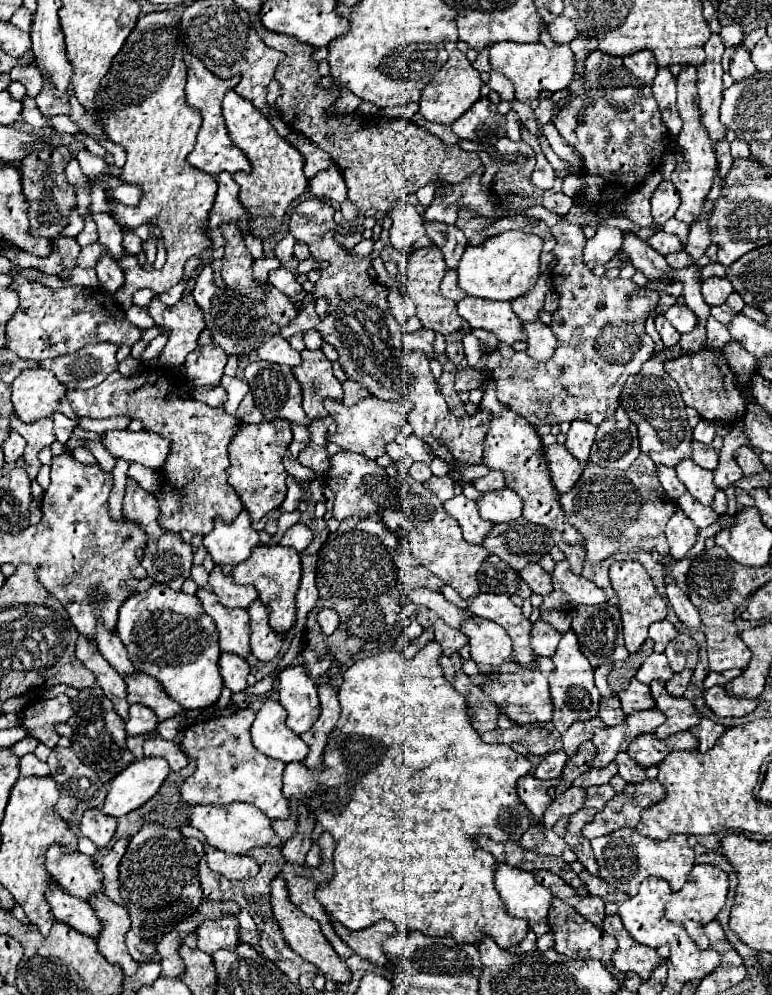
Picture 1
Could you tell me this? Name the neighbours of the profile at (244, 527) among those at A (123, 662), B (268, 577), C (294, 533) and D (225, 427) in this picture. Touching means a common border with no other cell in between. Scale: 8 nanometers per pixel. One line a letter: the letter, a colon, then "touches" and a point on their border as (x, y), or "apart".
A: apart
B: touches (245, 559)
C: apart
D: touches (223, 520)

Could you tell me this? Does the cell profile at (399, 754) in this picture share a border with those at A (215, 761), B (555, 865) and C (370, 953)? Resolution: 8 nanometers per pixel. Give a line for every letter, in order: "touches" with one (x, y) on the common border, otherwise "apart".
A: touches (282, 784)
B: touches (494, 842)
C: touches (369, 926)

